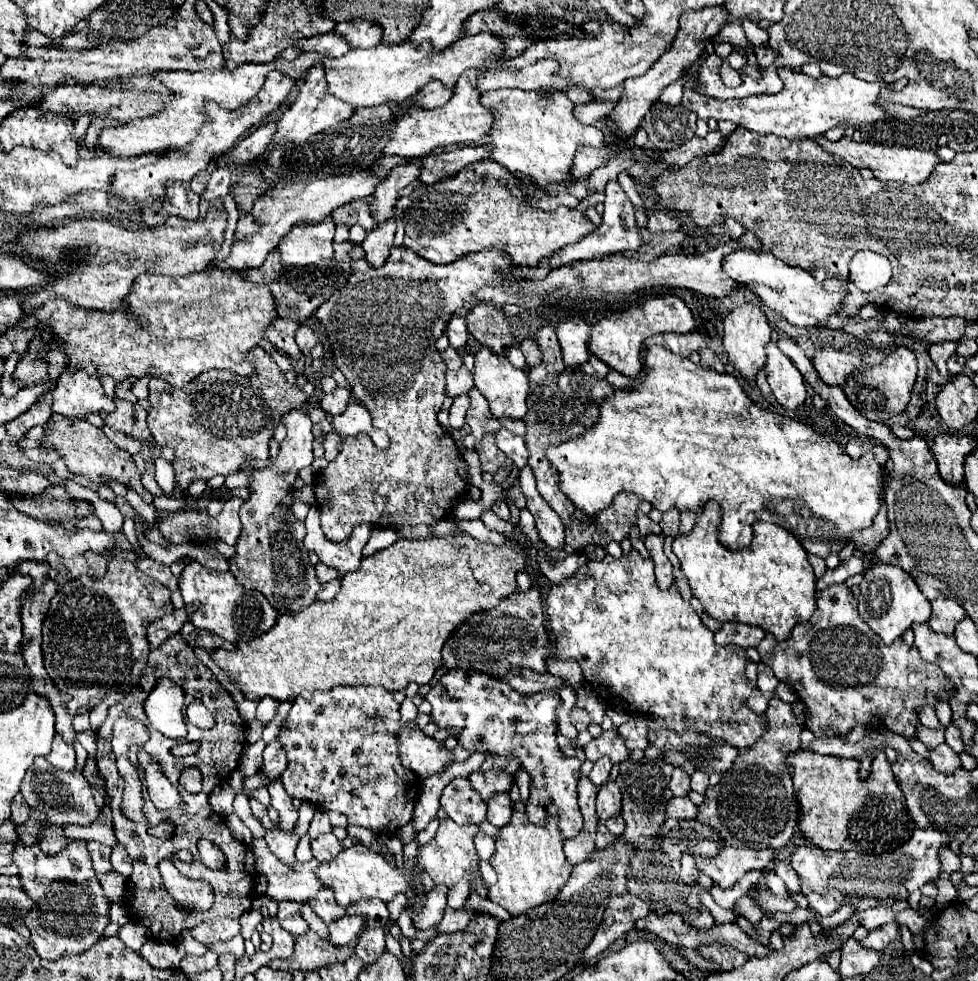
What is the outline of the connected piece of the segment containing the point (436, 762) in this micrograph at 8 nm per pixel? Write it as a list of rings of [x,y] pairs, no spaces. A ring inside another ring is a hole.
[[[417,728],[399,732],[399,754],[401,762],[419,778],[441,774],[453,764],[453,752],[445,748],[443,742],[437,742],[433,736],[427,736]]]

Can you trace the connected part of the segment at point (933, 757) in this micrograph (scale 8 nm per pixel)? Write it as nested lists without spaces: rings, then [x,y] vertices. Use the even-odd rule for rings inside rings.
[[[939,744],[937,748],[929,748],[929,762],[937,772],[947,772],[951,774],[955,768],[961,766],[957,752],[953,752],[947,744]]]

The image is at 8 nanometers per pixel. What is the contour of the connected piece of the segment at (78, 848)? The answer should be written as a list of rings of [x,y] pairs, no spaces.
[[[69,840],[67,848],[55,856],[45,854],[37,844],[15,844],[13,860],[23,878],[23,890],[35,902],[25,924],[31,930],[31,944],[45,960],[81,954],[91,948],[109,924],[109,900],[105,898],[93,870],[85,840]]]

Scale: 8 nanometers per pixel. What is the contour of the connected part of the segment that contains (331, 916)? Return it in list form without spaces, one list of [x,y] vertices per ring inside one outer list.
[[[329,888],[321,890],[315,898],[307,900],[307,904],[313,908],[313,912],[325,922],[325,924],[333,924],[333,920],[339,920],[341,916],[345,916],[345,908],[341,908],[335,900],[333,900],[333,892],[329,892]]]

